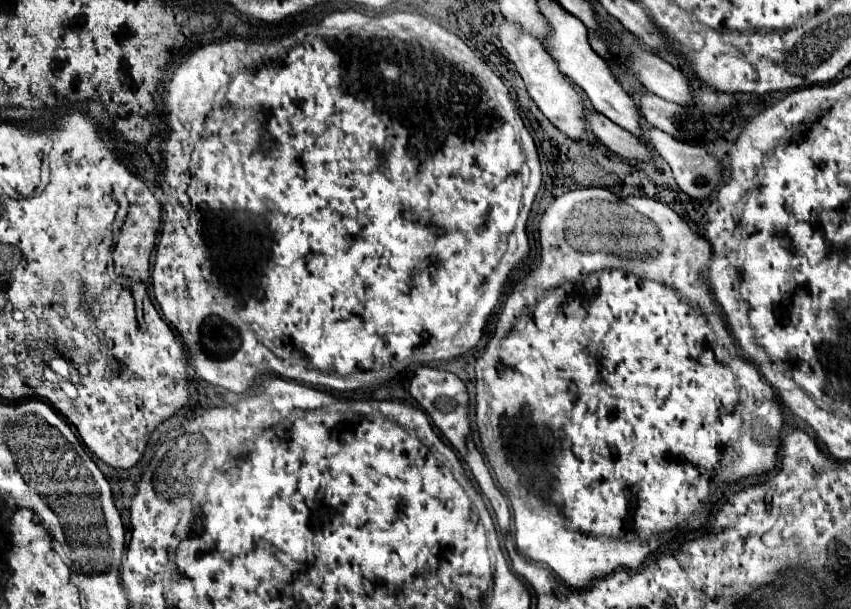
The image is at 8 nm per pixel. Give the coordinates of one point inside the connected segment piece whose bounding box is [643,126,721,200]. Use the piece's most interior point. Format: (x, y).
(697, 173)

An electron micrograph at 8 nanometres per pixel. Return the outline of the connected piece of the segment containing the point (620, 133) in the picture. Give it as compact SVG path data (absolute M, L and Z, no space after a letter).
M585 110L583 120L587 124L587 132L591 132L595 138L599 138L615 154L619 154L623 158L645 160L645 162L651 158L649 148L639 138L635 138L631 132L627 132L621 126L617 126L615 122L611 122L607 116L603 116L595 110L591 110L591 112Z

